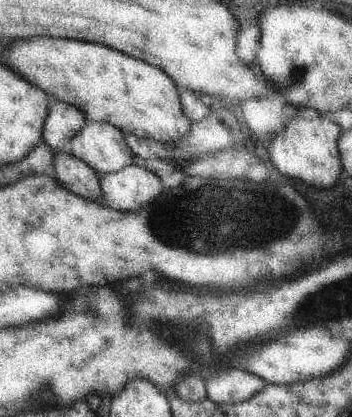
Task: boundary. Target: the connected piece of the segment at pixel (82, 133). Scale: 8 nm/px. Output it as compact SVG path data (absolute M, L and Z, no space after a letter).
M88 120L68 146L74 157L86 162L101 176L119 172L133 162L124 132L109 123Z

